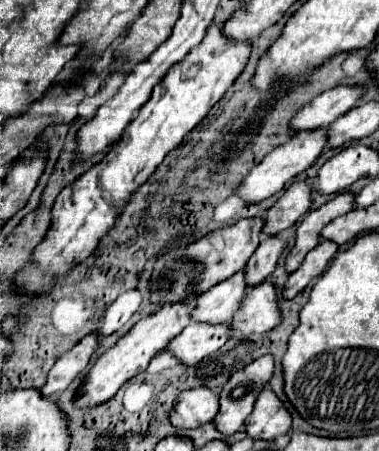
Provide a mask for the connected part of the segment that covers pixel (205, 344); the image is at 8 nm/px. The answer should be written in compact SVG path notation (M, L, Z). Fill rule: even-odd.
M191 321L165 349L175 353L181 363L197 365L203 357L213 355L229 339L229 323L197 323Z

